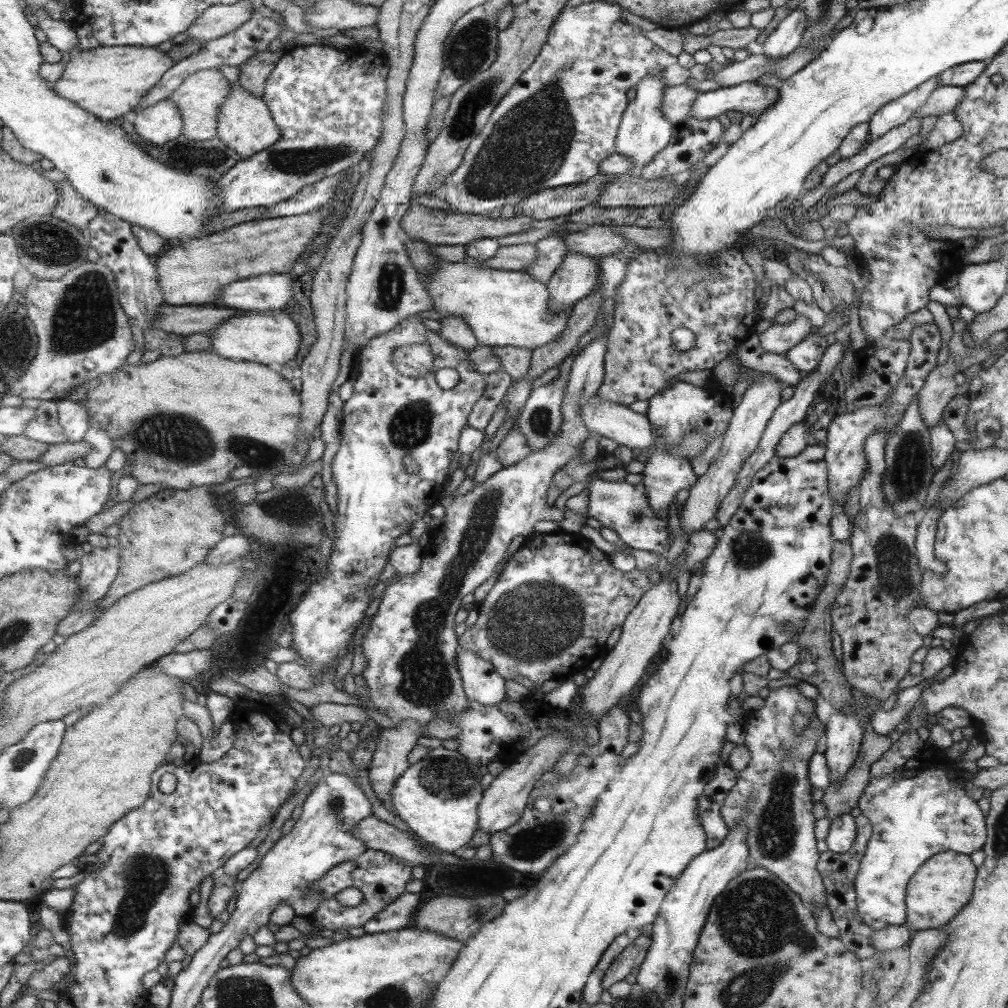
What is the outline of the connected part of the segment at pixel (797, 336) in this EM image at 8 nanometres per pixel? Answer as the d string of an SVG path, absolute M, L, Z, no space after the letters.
M797 314L793 322L775 323L758 338L761 348L765 352L785 355L812 334L814 328L807 317Z

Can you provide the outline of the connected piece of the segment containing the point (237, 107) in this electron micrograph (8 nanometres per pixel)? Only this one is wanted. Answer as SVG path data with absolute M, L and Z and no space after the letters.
M230 87L230 96L218 111L218 137L228 148L235 150L243 158L264 151L281 140L281 129L273 120L269 105L260 97L255 97L244 87Z

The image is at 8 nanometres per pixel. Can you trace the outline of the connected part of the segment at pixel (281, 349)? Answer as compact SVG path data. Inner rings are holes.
M241 311L224 319L222 325L209 331L212 352L235 361L250 361L281 367L294 360L301 347L301 332L291 316L278 311Z

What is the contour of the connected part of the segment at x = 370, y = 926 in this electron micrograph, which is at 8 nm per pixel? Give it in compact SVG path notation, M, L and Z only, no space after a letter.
M404 893L396 901L386 905L370 922L364 923L362 928L368 934L400 931L408 927L410 921L414 922L414 915L422 902L420 893Z

